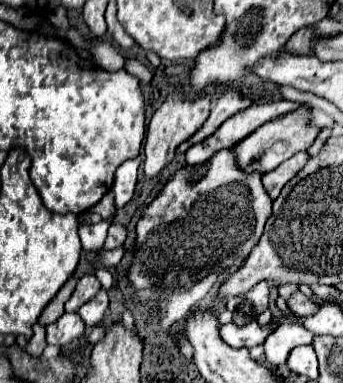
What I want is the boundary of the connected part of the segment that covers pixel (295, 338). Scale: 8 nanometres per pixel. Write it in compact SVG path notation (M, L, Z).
M299 321L293 323L283 323L275 331L271 331L265 339L265 359L271 367L279 367L287 361L287 355L291 353L293 347L297 345L307 345L311 343L311 333L303 329Z

